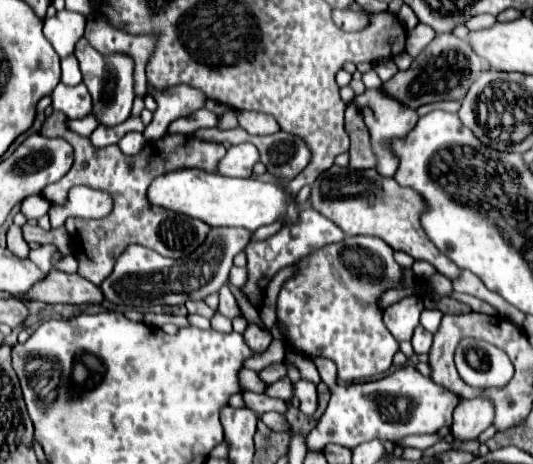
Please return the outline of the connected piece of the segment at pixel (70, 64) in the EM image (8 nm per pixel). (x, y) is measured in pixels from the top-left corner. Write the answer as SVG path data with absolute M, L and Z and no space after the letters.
M68 56L62 60L62 78L60 78L62 84L66 86L76 86L82 82L82 72L78 68L78 60L74 56Z

